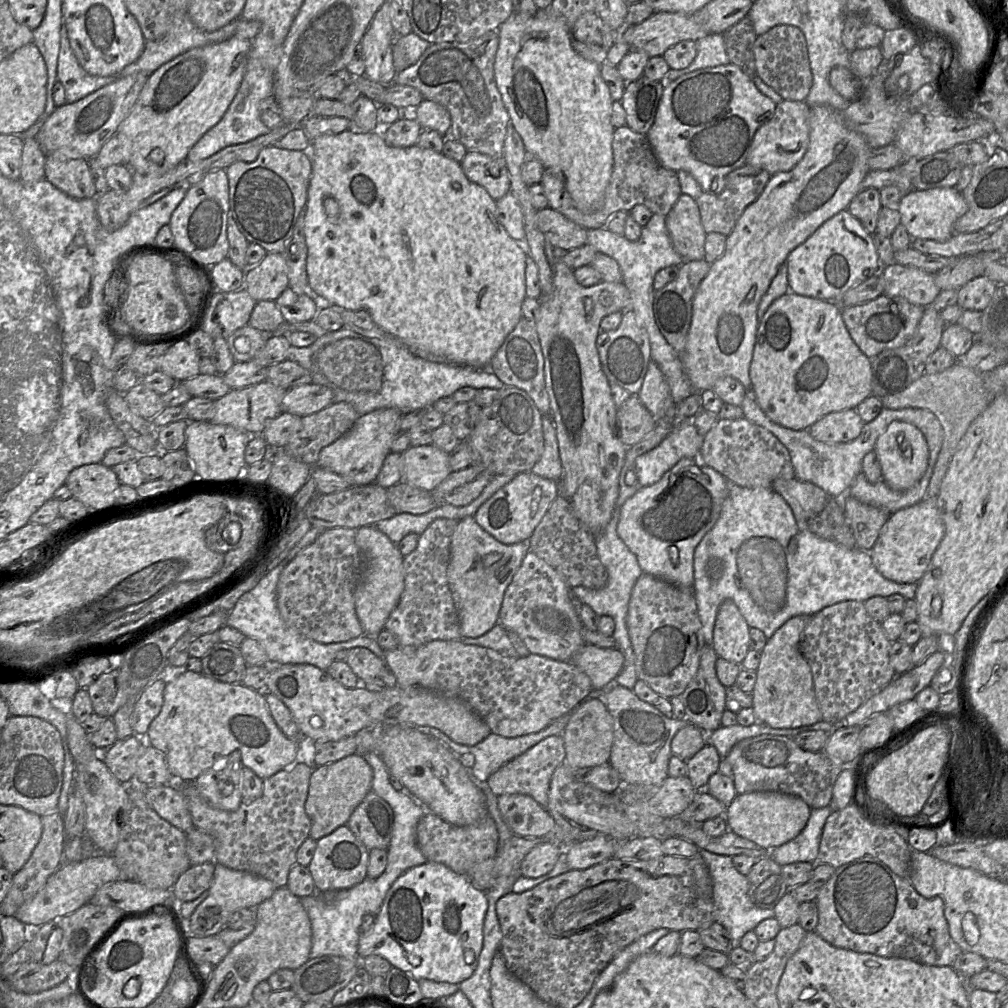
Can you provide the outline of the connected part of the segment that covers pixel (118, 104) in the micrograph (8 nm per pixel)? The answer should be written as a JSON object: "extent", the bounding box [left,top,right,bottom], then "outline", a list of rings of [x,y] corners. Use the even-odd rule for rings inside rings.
{"extent":[35,75,149,160],"outline":[[[149,75],[119,78],[74,103],[56,107],[35,137],[44,154],[63,153],[66,157],[87,160],[94,158],[130,113]]]}

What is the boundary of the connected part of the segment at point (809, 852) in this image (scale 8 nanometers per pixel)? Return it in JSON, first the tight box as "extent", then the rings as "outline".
{"extent":[770,806,831,866],"outline":[[[830,806],[811,809],[805,828],[792,840],[772,849],[770,858],[780,866],[795,862],[817,863],[823,828],[831,813]]]}

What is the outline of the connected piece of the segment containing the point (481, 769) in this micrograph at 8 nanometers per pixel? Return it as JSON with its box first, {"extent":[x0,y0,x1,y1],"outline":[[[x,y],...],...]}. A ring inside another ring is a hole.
{"extent":[415,710,574,784],"outline":[[[574,710],[556,719],[548,727],[546,727],[545,729],[537,733],[531,733],[523,736],[514,737],[514,738],[508,738],[508,737],[503,737],[491,732],[484,740],[482,740],[481,742],[479,742],[474,746],[467,746],[467,745],[456,743],[452,739],[450,739],[446,734],[444,734],[442,731],[438,730],[437,728],[433,728],[429,726],[422,726],[422,727],[415,727],[415,728],[420,732],[425,733],[427,735],[431,735],[437,740],[443,742],[457,756],[461,756],[466,753],[473,754],[475,757],[475,764],[470,770],[471,776],[479,784],[485,784],[489,776],[492,773],[494,773],[497,769],[499,769],[505,763],[517,757],[518,755],[524,753],[525,751],[527,751],[528,749],[536,745],[538,742],[540,742],[544,738],[551,735],[562,735],[573,711]]]}

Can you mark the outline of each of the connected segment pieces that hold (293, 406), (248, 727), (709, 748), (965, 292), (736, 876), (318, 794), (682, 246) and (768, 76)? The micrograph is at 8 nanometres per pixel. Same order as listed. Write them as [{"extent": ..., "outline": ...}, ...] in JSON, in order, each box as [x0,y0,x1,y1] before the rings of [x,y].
[{"extent":[282,384,334,417],"outline":[[[305,384],[286,390],[282,400],[283,412],[300,417],[316,413],[334,402],[333,391],[320,384]]]},{"extent":[147,671,298,782],"outline":[[[186,671],[166,683],[161,711],[150,723],[147,736],[151,746],[163,753],[172,776],[184,782],[194,782],[200,774],[212,769],[217,761],[224,761],[224,757],[233,752],[239,752],[242,764],[264,780],[289,768],[298,751],[298,744],[288,739],[276,725],[259,691],[242,684],[217,681],[193,671]]]},{"extent":[687,742,721,790],"outline":[[[709,742],[687,762],[687,776],[697,790],[706,788],[710,777],[719,769],[721,757]]]},{"extent":[957,276,997,311],"outline":[[[978,276],[958,289],[957,304],[963,310],[983,311],[990,303],[997,284],[986,276]]]},{"extent":[699,849,775,946],"outline":[[[706,849],[699,854],[705,861],[713,882],[713,918],[723,925],[730,935],[735,946],[739,946],[741,938],[763,920],[775,917],[774,909],[760,908],[749,897],[749,881],[746,875],[741,874],[733,865],[732,856],[719,855]]]},{"extent":[305,754,373,840],"outline":[[[353,754],[315,767],[311,773],[305,812],[311,821],[309,838],[319,840],[346,825],[352,812],[372,790],[373,771],[363,756]]]},{"extent":[665,194,707,261],"outline":[[[681,194],[665,216],[665,222],[672,245],[684,261],[704,259],[707,233],[695,199]]]},{"extent":[754,24,813,101],"outline":[[[779,24],[757,36],[754,46],[756,74],[784,100],[804,101],[813,76],[803,32],[796,26]]]}]

